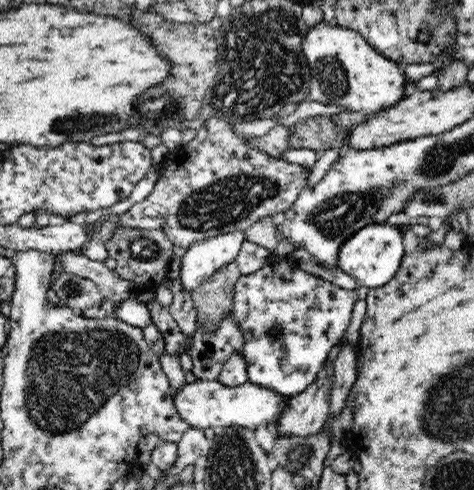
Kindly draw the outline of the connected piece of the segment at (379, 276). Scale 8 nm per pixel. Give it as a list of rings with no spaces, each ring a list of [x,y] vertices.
[[[386,224],[367,225],[359,230],[339,250],[338,266],[349,276],[355,278],[358,286],[375,289],[385,286],[395,278],[402,258],[405,255],[403,246],[404,228]]]

